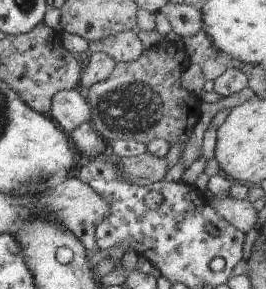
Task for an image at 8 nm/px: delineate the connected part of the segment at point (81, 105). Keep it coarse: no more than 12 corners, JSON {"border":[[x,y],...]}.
{"border":[[78,89],[54,95],[48,116],[67,134],[93,119]]}

